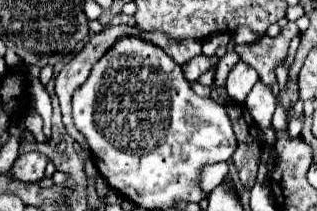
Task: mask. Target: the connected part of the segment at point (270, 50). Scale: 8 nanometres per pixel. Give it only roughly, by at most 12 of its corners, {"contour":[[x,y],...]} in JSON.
{"contour":[[288,22],[280,36],[238,44],[236,52],[268,86],[276,82],[276,66],[298,34]]}

